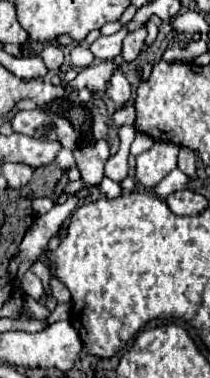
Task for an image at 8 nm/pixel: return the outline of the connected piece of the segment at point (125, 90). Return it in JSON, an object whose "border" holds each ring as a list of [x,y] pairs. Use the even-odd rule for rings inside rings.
{"border":[[[115,71],[107,89],[105,89],[105,95],[109,99],[113,99],[117,105],[127,105],[129,99],[133,97],[133,89],[129,85],[129,81],[125,79],[125,75],[121,71]]]}

